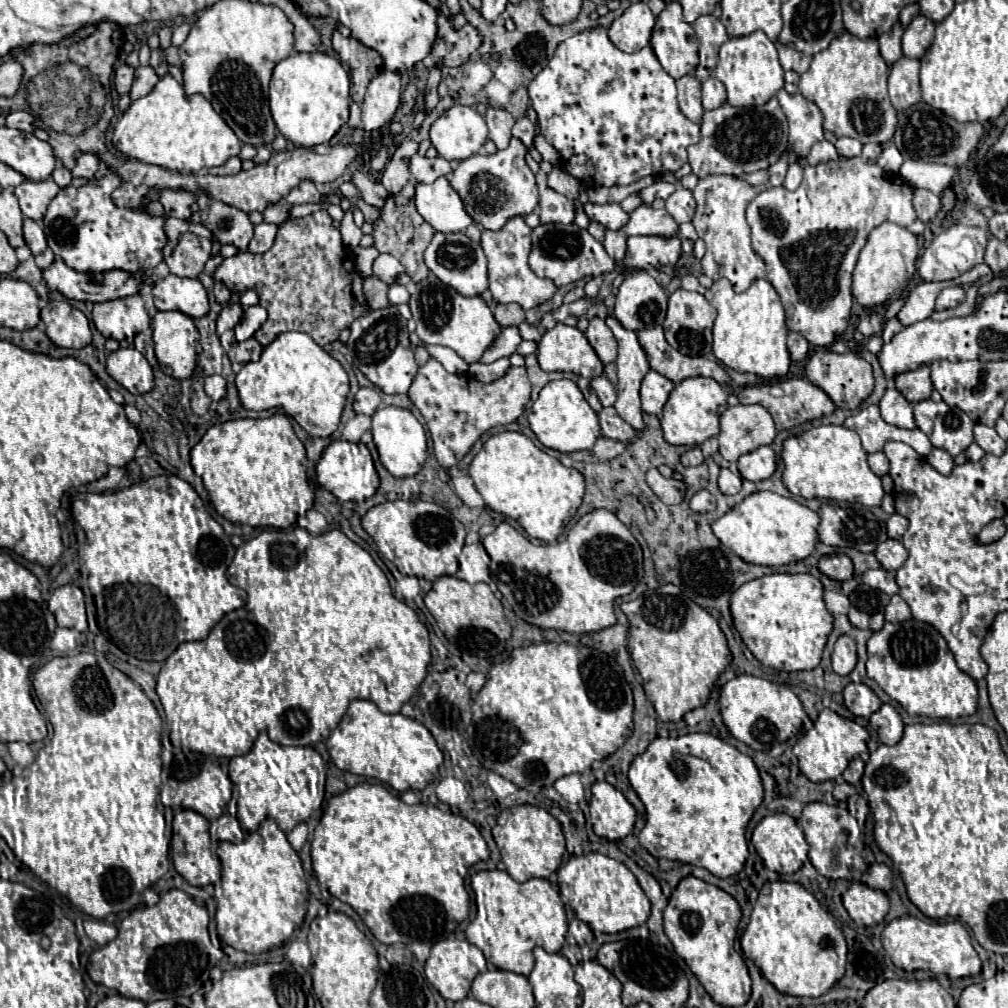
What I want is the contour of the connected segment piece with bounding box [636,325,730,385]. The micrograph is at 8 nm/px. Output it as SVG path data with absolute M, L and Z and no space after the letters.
M660 325L652 329L636 331L636 335L642 349L646 351L650 367L660 375L668 377L674 385L682 383L688 377L698 377L698 375L712 377L720 385L730 383L728 373L716 361L710 361L706 357L688 357L676 351L674 347L670 347L664 339L664 331Z

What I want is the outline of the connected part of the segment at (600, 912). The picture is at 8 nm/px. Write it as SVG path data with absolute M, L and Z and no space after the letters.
M584 853L578 857L572 855L568 863L558 869L558 887L562 901L570 905L576 917L588 923L594 931L618 933L638 927L650 917L650 901L638 885L634 873L624 863L602 853Z

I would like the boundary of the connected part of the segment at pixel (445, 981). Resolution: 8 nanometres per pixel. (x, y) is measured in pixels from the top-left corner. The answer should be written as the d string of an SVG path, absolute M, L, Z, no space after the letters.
M442 939L432 947L432 953L426 961L426 977L438 989L444 999L460 1001L470 993L470 983L478 973L486 971L486 959L482 951L468 943L466 939Z

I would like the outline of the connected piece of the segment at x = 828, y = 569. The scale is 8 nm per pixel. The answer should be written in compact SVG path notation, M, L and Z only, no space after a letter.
M834 553L834 555L820 557L818 569L824 575L828 575L830 579L836 579L836 581L848 581L852 577L852 561L844 553Z

